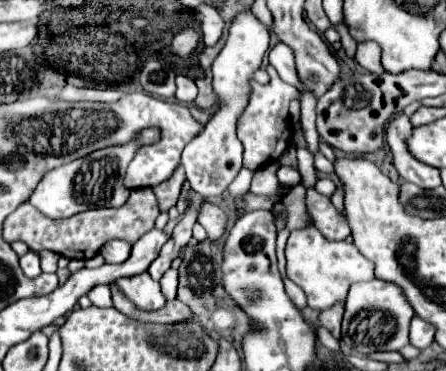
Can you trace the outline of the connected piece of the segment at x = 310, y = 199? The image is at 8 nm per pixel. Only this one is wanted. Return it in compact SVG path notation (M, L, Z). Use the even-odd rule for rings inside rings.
M307 188L307 210L313 216L317 228L321 234L329 240L345 240L351 234L351 228L347 224L345 212L335 210L331 200L323 194L319 194L315 188Z

